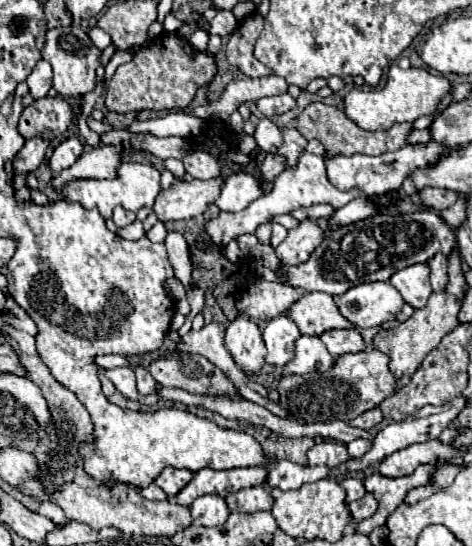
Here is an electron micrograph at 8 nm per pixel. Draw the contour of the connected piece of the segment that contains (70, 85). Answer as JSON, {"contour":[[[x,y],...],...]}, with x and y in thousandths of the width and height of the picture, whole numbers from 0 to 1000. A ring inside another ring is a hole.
{"contour":[[[144,46],[106,53],[97,60],[97,86],[89,90],[89,104],[106,112],[114,126],[114,163],[136,178],[174,178],[203,156],[203,126],[216,115],[216,93],[195,79],[182,57],[169,46]]]}

